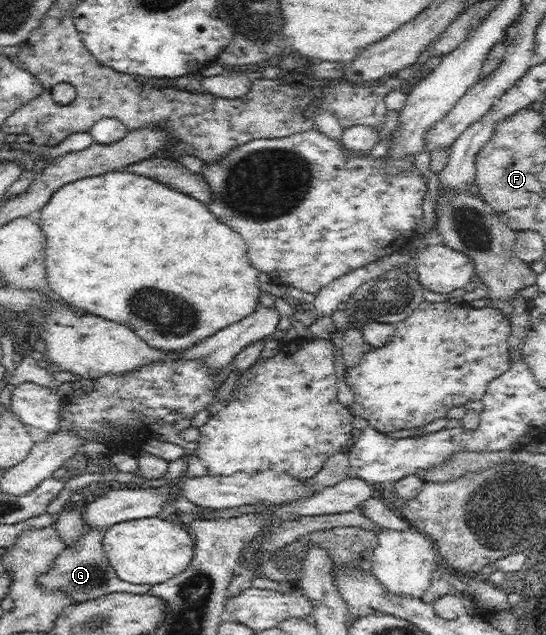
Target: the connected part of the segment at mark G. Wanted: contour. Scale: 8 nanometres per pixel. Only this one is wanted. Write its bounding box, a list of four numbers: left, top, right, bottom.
[38,527,151,604]

